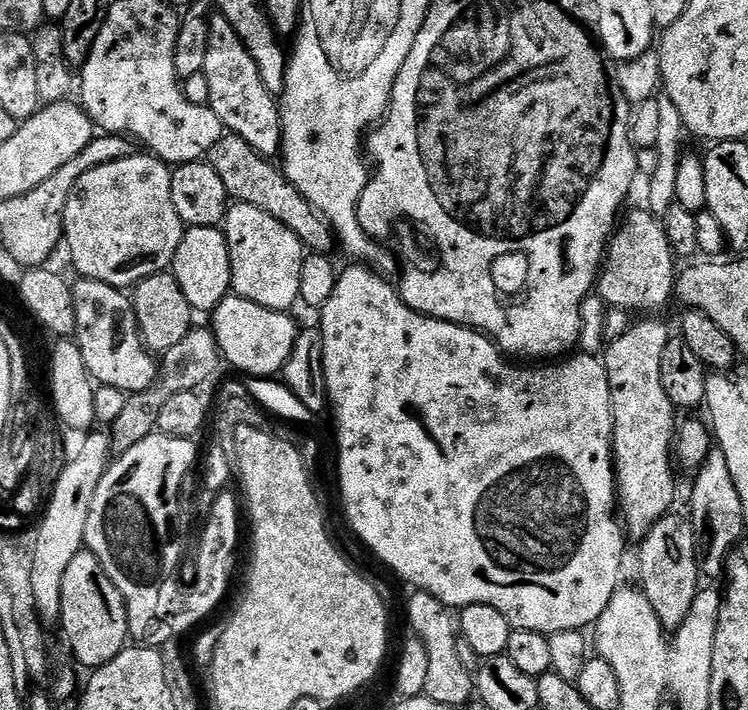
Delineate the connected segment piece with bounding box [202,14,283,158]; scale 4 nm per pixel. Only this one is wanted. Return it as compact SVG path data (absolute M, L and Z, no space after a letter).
M216 14L209 19L210 35L202 71L208 84L208 106L219 116L221 125L233 135L250 142L253 149L261 155L273 157L283 145L281 134L280 109L277 99L266 90L261 72L253 56L225 16Z

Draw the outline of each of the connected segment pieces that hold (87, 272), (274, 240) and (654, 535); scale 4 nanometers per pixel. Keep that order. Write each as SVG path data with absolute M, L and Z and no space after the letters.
M133 154L118 162L106 162L106 166L82 174L70 194L64 211L64 240L72 255L72 264L83 279L132 290L146 278L167 273L176 263L186 224L175 209L171 196L173 169L154 155L143 155Z
M239 202L229 207L222 223L222 231L228 237L230 250L231 291L270 310L292 310L300 300L302 266L306 255L300 236L282 222L278 222L278 218L258 210L258 206Z
M669 514L651 529L640 548L640 572L643 593L652 604L668 632L675 632L685 622L700 591L699 539L691 521Z

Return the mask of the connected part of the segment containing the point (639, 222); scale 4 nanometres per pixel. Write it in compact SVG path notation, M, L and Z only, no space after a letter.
M647 209L636 210L625 222L623 219L613 235L598 278L597 293L611 307L644 312L640 314L656 314L670 298L673 299L676 277L674 262L676 255L661 219Z

